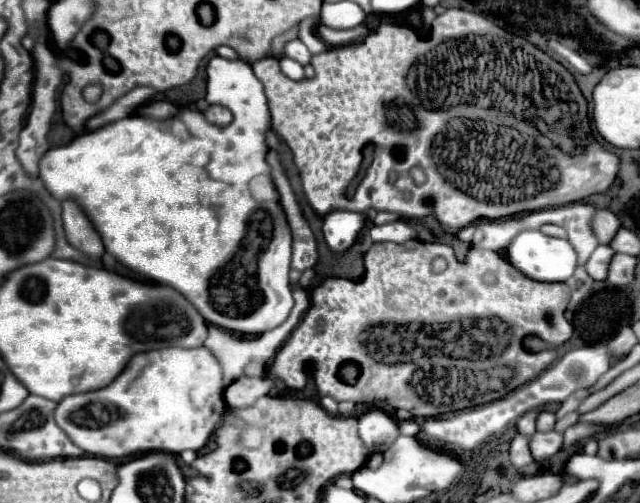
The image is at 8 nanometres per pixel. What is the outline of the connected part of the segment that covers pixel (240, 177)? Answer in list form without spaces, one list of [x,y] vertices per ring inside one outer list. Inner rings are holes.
[[[215,55],[206,68],[206,74],[206,100],[230,108],[234,120],[228,126],[214,126],[194,106],[186,106],[193,104],[179,105],[179,112],[168,122],[169,130],[164,128],[167,121],[140,118],[139,115],[130,116],[139,105],[154,96],[152,88],[137,87],[122,96],[120,102],[114,104],[116,108],[110,106],[90,118],[90,132],[78,136],[66,146],[48,150],[40,158],[40,178],[44,182],[44,188],[56,200],[78,200],[78,204],[86,210],[88,218],[94,222],[96,230],[102,234],[106,250],[114,258],[124,262],[140,276],[150,278],[158,284],[172,286],[174,290],[184,294],[206,318],[206,322],[224,330],[258,336],[266,330],[280,326],[294,306],[288,276],[292,258],[292,234],[286,222],[286,214],[278,202],[279,194],[271,178],[270,166],[266,162],[266,132],[270,130],[272,120],[264,86],[254,76],[250,64]],[[248,254],[259,254],[259,258],[256,258],[256,272],[252,276],[248,276]]]

